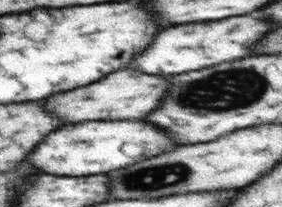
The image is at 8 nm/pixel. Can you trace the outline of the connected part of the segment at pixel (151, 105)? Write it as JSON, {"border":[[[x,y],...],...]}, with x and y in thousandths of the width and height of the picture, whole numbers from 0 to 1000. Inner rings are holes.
{"border":[[[475,333],[411,343],[383,372],[340,391],[340,411],[305,411],[284,430],[255,430],[241,449],[199,449],[156,488],[156,517],[206,556],[227,594],[284,594],[284,585],[440,585],[440,575],[504,575],[532,536],[546,536],[574,469],[589,459],[596,391],[567,362],[518,362]]]}

